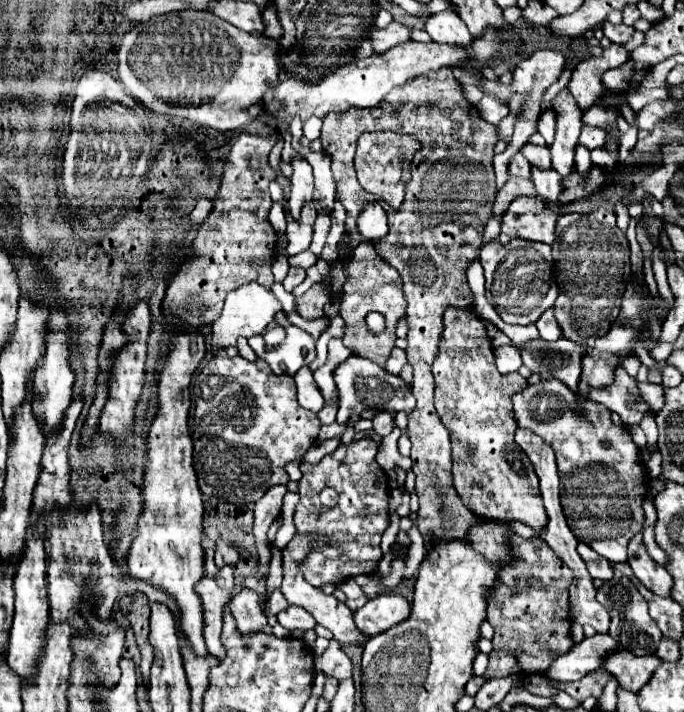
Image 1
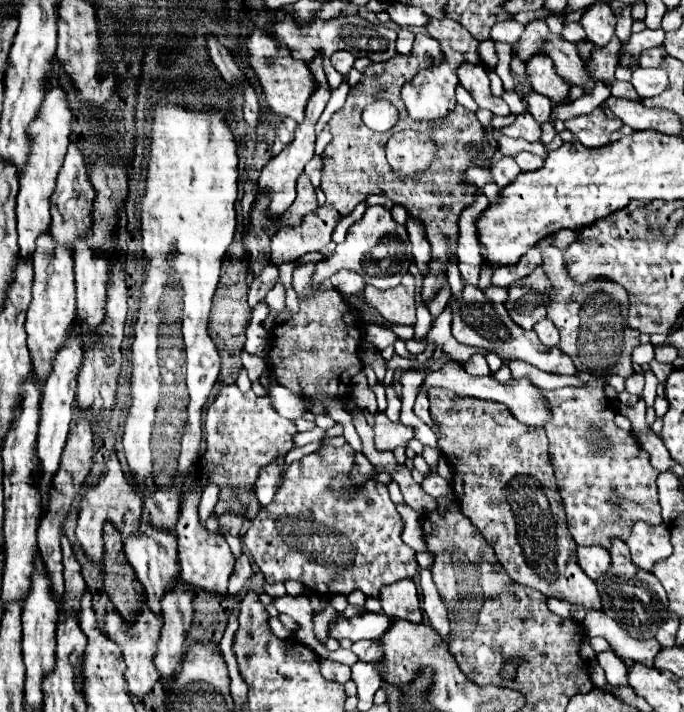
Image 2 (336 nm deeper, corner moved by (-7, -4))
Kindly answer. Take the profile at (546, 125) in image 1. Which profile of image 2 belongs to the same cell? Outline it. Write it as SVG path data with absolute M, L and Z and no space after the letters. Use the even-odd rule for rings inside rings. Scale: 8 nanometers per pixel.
M532 91L526 99L528 99L528 111L532 113L532 117L534 117L538 123L550 121L550 113L552 113L554 103L552 103L548 97L542 97L540 93L534 93L534 91Z

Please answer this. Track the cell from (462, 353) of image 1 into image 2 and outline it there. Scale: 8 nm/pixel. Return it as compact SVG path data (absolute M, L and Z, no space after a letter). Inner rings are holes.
M432 388L428 391L428 398L430 402L430 416L436 425L436 431L438 431L438 445L440 445L440 451L444 453L444 457L448 459L450 467L452 467L452 493L454 497L458 499L460 503L460 511L480 529L480 533L484 535L484 539L492 545L498 561L504 565L504 569L508 571L508 575L520 583L520 585L528 585L528 587L534 587L538 589L540 593L544 593L546 597L556 597L556 599L566 599L570 603L578 603L578 605L584 605L586 609L600 609L600 595L598 595L598 589L594 585L594 581L590 581L590 577L580 569L578 565L578 559L576 559L576 543L568 531L568 525L566 525L566 513L564 513L564 505L562 505L562 497L558 493L558 487L556 487L556 479L554 479L554 469L552 469L552 463L550 463L550 457L548 457L548 439L546 439L546 433L534 433L530 429L526 429L526 425L518 423L506 405L502 403L488 403L488 401L480 401L476 397L458 397L455 393L449 390L441 388ZM460 400L460 401L459 401ZM458 402L458 411L454 411L454 406Z

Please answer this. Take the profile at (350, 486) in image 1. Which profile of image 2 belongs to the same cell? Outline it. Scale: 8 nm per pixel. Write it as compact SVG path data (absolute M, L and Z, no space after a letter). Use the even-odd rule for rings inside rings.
M344 443L342 447L328 445L293 462L288 467L288 471L282 475L274 501L268 507L260 509L258 517L250 523L250 529L242 537L244 545L252 553L256 565L260 567L268 583L284 583L286 579L296 579L306 589L318 595L336 595L336 593L348 595L350 591L360 589L364 595L378 597L380 587L396 583L400 579L412 579L418 573L416 553L400 541L402 519L396 511L396 505L388 497L388 489L384 483L370 479L350 499L342 499L330 489L328 481L332 481L332 477L336 477L338 473L352 471L352 459L354 459L354 449L348 443ZM344 541L348 541L348 545L354 547L350 561L346 559L348 555L346 549L342 549Z

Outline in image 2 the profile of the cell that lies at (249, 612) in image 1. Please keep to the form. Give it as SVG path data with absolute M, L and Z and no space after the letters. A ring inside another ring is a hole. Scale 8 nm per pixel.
M242 555L242 557L238 557L236 559L236 569L234 569L234 573L230 575L230 583L228 583L228 587L244 587L246 583L248 583L248 579L252 577L252 567L250 567L250 561L248 561L248 557L246 555Z

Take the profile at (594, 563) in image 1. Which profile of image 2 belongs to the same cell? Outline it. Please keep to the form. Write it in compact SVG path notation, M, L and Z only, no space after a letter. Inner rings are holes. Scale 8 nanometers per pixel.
M578 547L578 565L588 577L598 579L610 567L610 555L602 547Z

